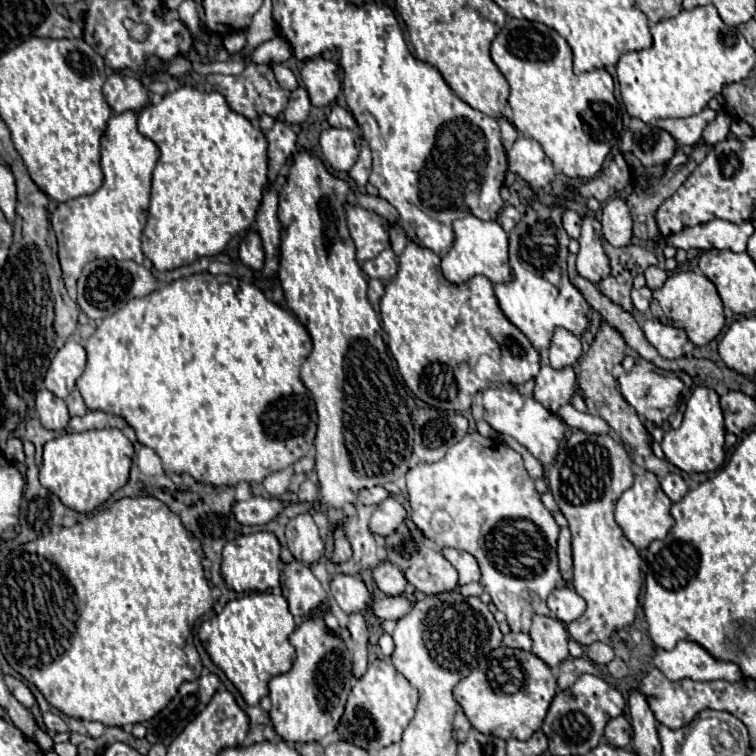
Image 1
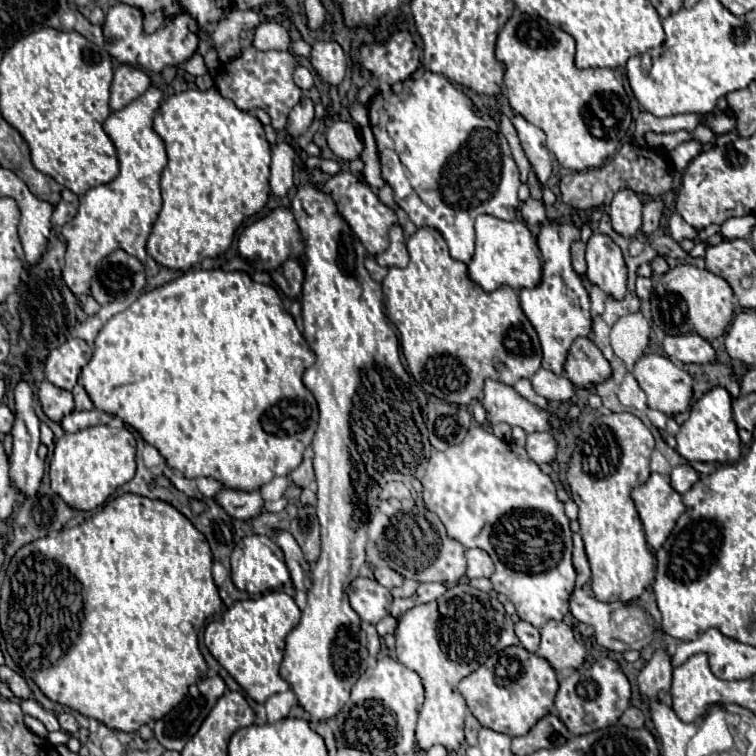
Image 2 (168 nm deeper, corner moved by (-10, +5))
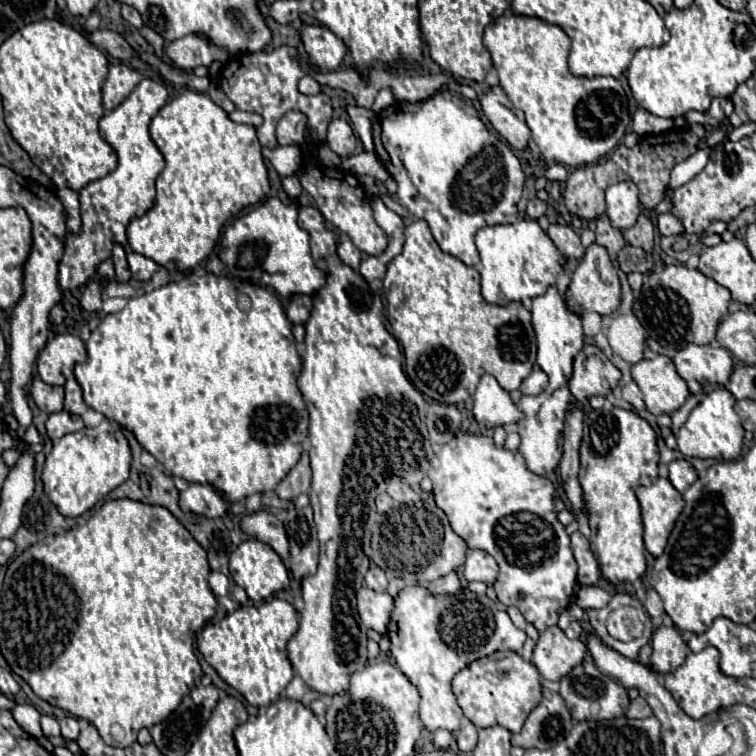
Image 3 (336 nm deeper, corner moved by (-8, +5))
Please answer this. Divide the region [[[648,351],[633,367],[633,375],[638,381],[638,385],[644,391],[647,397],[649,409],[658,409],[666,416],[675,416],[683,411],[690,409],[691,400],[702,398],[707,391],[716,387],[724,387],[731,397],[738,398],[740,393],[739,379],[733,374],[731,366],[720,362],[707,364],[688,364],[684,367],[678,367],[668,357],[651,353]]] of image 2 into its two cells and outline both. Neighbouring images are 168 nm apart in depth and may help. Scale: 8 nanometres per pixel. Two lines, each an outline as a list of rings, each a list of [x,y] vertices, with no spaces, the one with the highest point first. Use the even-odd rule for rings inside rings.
[[[648,351],[633,367],[633,375],[638,381],[638,385],[647,397],[649,409],[658,409],[666,416],[675,416],[690,409],[690,402],[693,399],[693,382],[690,374],[683,367],[678,367],[668,357],[651,353]]]
[[[715,362],[702,365],[688,364],[683,368],[692,377],[694,399],[702,398],[707,391],[716,387],[724,387],[733,398],[739,397],[739,379],[733,374],[731,366]]]

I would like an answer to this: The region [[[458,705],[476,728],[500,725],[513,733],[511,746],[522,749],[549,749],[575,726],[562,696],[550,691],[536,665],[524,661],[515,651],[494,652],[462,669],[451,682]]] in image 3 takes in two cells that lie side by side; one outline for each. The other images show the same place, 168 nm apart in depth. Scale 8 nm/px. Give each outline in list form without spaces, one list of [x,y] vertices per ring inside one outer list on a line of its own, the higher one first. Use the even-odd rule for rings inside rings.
[[[515,651],[494,652],[462,669],[451,682],[458,705],[476,728],[500,725],[510,733],[520,733],[525,719],[541,703],[545,683],[536,665],[524,661]]]
[[[548,687],[543,688],[541,703],[525,719],[520,733],[512,735],[511,746],[525,750],[549,749],[564,741],[575,726],[562,696]]]

